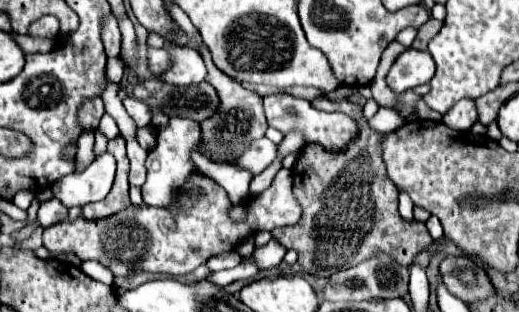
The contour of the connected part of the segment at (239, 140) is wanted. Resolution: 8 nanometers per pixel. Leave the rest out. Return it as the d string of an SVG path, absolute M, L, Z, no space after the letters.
M206 45L196 47L196 51L202 55L204 63L206 63L206 81L216 89L220 105L216 109L216 115L212 115L210 119L204 119L200 123L200 143L198 143L198 151L214 161L214 163L234 163L240 159L240 155L244 153L244 149L250 147L250 143L258 137L264 137L264 131L268 129L266 125L266 117L264 117L264 107L262 107L262 97L254 91L244 89L238 81L230 79L226 73L222 73L220 69L216 69L216 65L212 63L210 51L206 49Z

